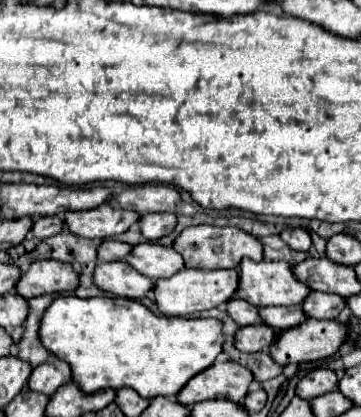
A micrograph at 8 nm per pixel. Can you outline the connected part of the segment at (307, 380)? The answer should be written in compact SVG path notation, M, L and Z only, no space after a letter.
M316 368L308 372L296 386L296 394L304 400L314 400L316 396L328 394L338 388L338 376L330 368Z

